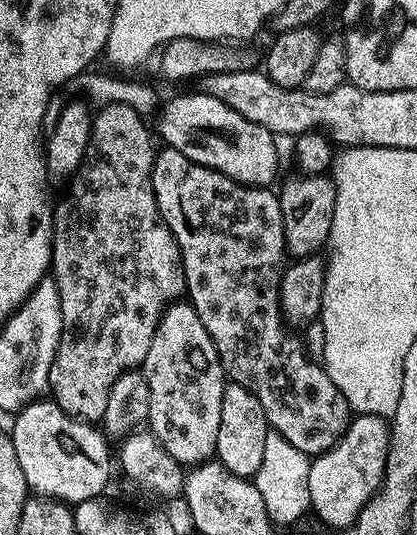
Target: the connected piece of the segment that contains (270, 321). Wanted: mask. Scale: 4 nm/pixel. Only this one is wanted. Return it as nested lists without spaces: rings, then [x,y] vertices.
[[[166,146],[165,151],[158,150],[153,161],[153,192],[157,198],[157,208],[163,217],[163,221],[171,229],[175,241],[181,250],[181,260],[185,270],[185,290],[188,302],[193,304],[195,313],[199,313],[199,321],[203,321],[203,329],[211,337],[215,349],[219,353],[219,361],[223,365],[229,383],[243,385],[263,405],[263,413],[267,417],[270,428],[281,434],[286,441],[290,442],[295,449],[299,449],[308,457],[316,457],[327,449],[331,449],[343,437],[343,433],[349,428],[351,412],[349,402],[343,397],[343,393],[331,381],[331,377],[325,372],[321,363],[316,363],[305,351],[305,340],[296,330],[290,329],[281,313],[281,282],[287,266],[287,252],[285,249],[285,234],[283,233],[283,213],[281,212],[281,201],[272,190],[263,187],[244,187],[231,177],[219,173],[210,167],[204,167],[198,163],[192,163],[183,153],[175,148]]]

